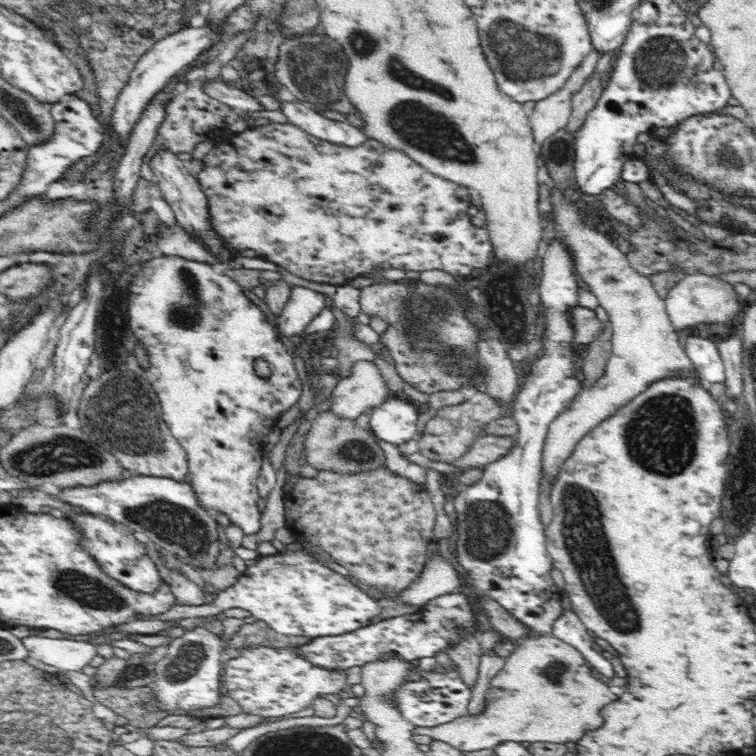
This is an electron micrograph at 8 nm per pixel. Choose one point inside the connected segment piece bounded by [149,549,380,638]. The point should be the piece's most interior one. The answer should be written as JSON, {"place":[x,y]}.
{"place":[296,595]}

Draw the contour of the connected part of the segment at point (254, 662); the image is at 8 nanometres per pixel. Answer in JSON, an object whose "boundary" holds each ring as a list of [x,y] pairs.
{"boundary":[[[250,645],[239,652],[240,656],[222,664],[222,677],[230,697],[246,704],[242,706],[246,714],[258,714],[264,718],[286,716],[310,706],[315,698],[326,694],[338,696],[341,690],[346,690],[346,671],[316,667],[300,657],[296,648]]]}

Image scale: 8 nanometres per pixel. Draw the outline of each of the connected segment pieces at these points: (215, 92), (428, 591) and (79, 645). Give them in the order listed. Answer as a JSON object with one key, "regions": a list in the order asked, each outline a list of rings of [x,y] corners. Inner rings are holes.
{"regions":[[[[223,80],[206,82],[206,84],[202,84],[202,88],[208,95],[238,112],[260,112],[265,110],[256,97],[242,89],[231,86],[231,84],[226,84]]],[[[437,551],[425,563],[418,578],[413,579],[405,589],[398,590],[399,602],[408,606],[422,606],[436,597],[458,590],[463,584],[456,565]]],[[[30,635],[21,641],[28,649],[28,660],[41,660],[60,671],[81,671],[97,655],[96,645],[80,637],[58,639]]]]}

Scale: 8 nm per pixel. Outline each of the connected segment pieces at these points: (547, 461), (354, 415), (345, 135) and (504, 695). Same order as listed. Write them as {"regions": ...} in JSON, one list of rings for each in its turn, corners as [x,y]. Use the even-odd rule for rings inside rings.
{"regions":[[[[556,185],[550,190],[550,205],[555,217],[555,238],[564,243],[575,262],[577,274],[596,295],[606,310],[613,329],[611,355],[604,368],[604,376],[591,387],[583,387],[565,412],[548,426],[543,446],[542,472],[546,478],[558,476],[560,466],[574,452],[575,446],[602,421],[614,416],[641,392],[657,380],[674,377],[694,377],[701,382],[697,371],[682,346],[682,336],[673,328],[665,302],[658,296],[652,282],[637,272],[618,245],[605,235],[603,228],[583,223],[578,203],[568,198],[567,191]]],[[[359,360],[350,376],[337,380],[329,411],[339,418],[356,420],[363,414],[371,414],[389,396],[384,376],[374,361]]],[[[306,101],[283,102],[280,111],[287,116],[290,123],[320,140],[344,146],[360,146],[366,142],[366,136],[350,121],[340,122],[326,118]]],[[[554,635],[524,638],[505,659],[504,668],[491,680],[481,713],[466,714],[432,728],[412,728],[412,733],[444,741],[462,753],[494,749],[508,741],[576,742],[588,730],[604,724],[600,710],[618,698],[610,688],[590,684],[592,674],[583,654]]]]}

